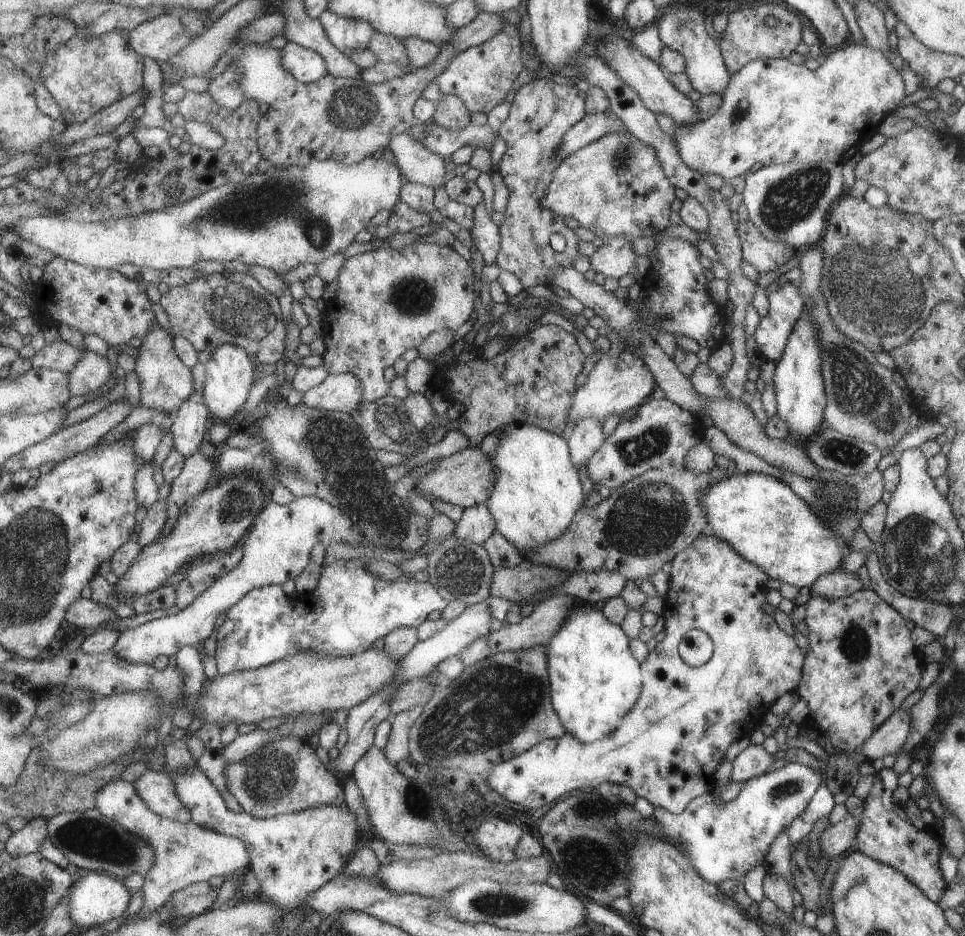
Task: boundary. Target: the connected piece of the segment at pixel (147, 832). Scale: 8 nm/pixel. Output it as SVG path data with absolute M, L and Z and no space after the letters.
M113 780L97 794L97 809L121 826L125 826L125 830L149 842L151 850L155 850L156 860L152 869L143 877L143 885L140 888L143 904L135 914L137 918L143 918L145 914L157 910L165 903L171 892L176 892L187 884L207 881L216 875L231 875L239 868L250 866L247 846L241 840L206 827L199 828L192 821L181 824L149 812L135 792L134 784L125 780Z

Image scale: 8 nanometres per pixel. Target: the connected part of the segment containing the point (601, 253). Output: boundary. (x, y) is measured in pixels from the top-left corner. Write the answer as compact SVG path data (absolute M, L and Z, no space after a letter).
M611 238L605 244L594 249L588 256L589 266L603 277L618 279L630 273L635 262L635 252L631 249L632 242L625 238Z

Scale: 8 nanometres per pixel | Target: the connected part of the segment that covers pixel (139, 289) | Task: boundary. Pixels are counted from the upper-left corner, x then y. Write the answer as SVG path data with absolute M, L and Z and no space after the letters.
M56 256L42 268L43 275L36 283L34 318L40 327L65 325L83 335L99 336L111 347L122 347L133 338L142 340L149 328L157 324L151 300L145 293L147 284L165 283L172 287L186 284L197 276L193 267L156 270L141 266L137 280L125 278L114 269L92 268Z

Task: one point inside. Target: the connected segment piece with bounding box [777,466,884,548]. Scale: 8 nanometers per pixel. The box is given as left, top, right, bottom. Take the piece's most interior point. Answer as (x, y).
(839, 500)

